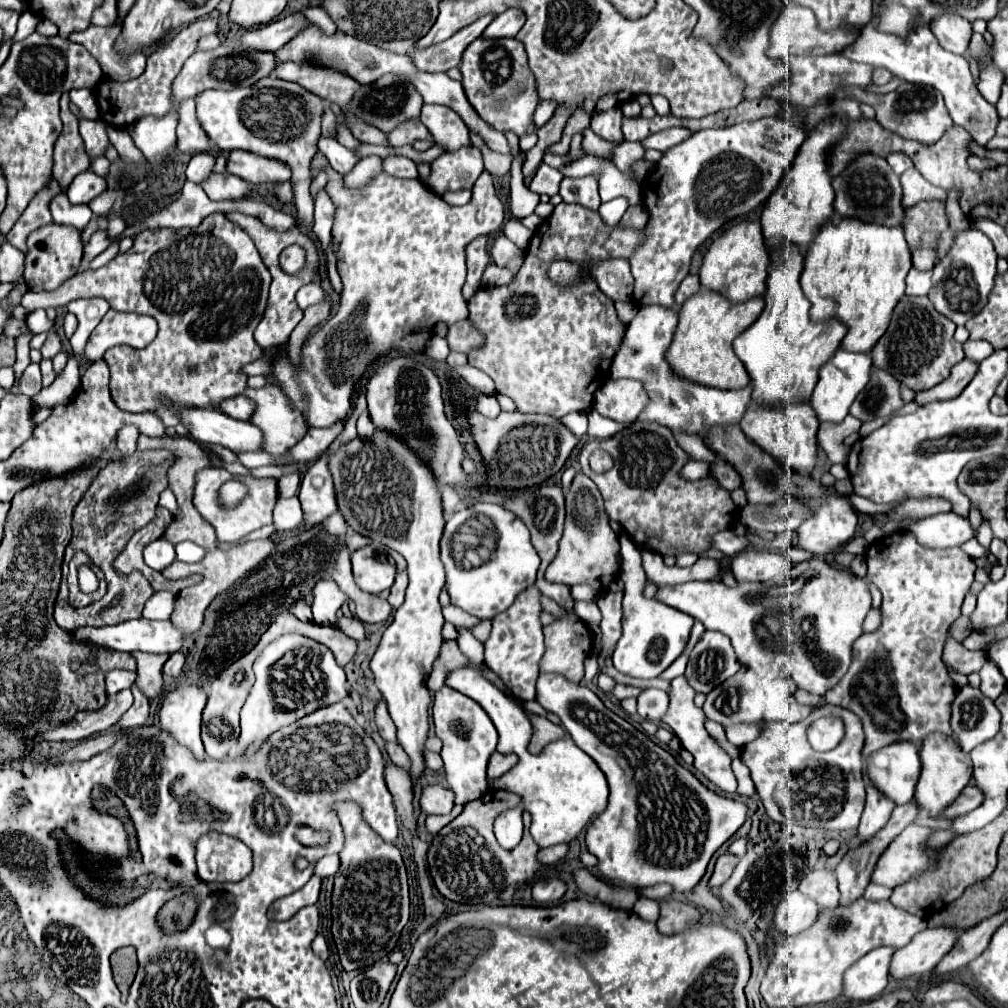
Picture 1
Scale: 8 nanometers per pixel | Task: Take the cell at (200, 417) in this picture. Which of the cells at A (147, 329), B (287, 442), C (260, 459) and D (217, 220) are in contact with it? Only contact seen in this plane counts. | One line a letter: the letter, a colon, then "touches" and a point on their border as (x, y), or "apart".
A: apart
B: touches (260, 432)
C: touches (246, 451)
D: touches (194, 406)

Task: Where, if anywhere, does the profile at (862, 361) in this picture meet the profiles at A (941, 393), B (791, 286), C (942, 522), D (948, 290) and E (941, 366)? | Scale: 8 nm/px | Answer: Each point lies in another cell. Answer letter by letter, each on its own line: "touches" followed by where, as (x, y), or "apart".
A: apart
B: touches (818, 373)
C: apart
D: apart
E: touches (871, 358)

